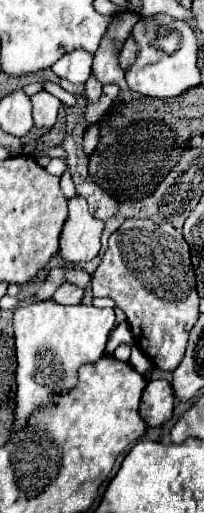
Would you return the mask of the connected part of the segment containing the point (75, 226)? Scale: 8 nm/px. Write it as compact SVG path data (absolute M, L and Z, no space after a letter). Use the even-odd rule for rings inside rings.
M74 196L68 202L68 208L68 220L60 238L60 256L66 262L86 262L96 258L104 222L88 212L88 204L82 196Z

